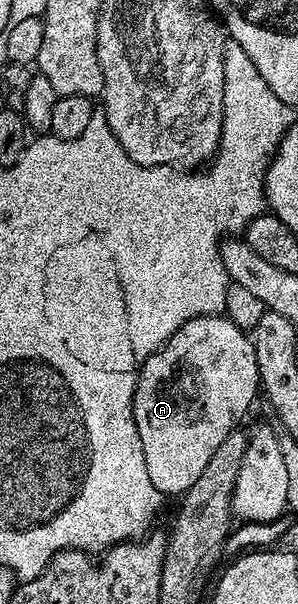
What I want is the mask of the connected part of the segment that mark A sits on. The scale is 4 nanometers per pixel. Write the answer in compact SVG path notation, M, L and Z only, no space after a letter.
M223 314L199 316L183 324L183 326L140 367L140 375L136 377L136 389L134 390L134 402L132 403L134 422L138 426L138 438L142 438L142 454L146 454L146 470L150 474L150 482L154 482L156 489L158 489L161 494L168 495L169 492L170 495L176 497L179 497L186 490L190 490L190 486L194 486L195 480L202 474L202 469L206 467L206 462L210 462L210 457L214 454L214 450L218 450L218 446L222 446L222 442L226 442L226 438L231 432L237 431L239 424L236 423L247 414L248 407L255 402L256 396L258 400L258 393L260 391L258 362L254 358L254 346L252 345L251 335L249 335L245 329L234 326L234 322L230 322L228 317Z

